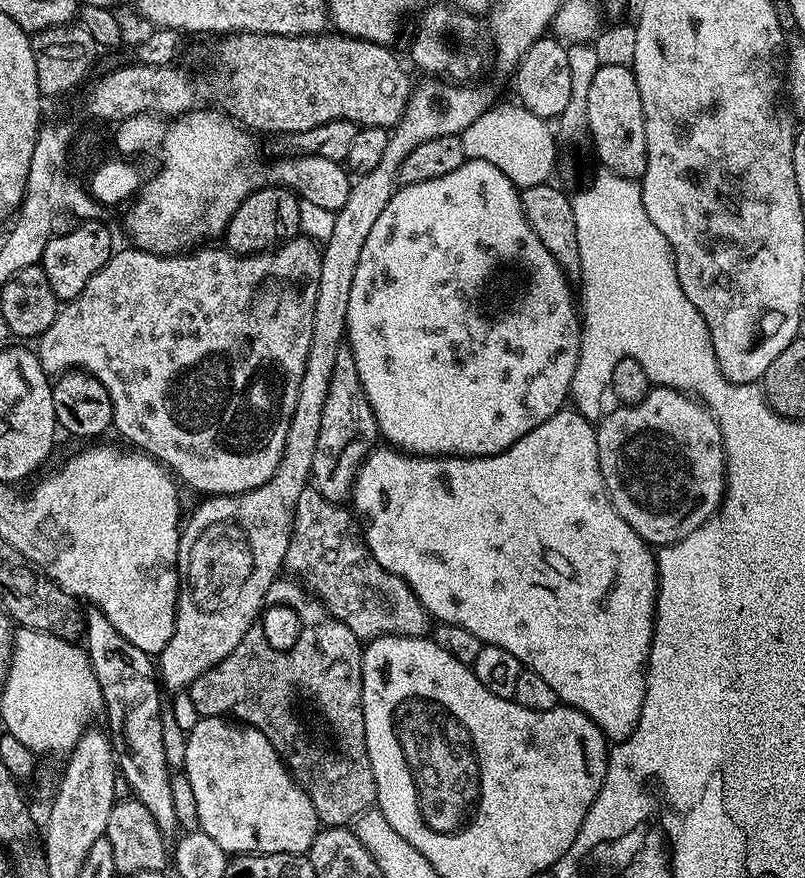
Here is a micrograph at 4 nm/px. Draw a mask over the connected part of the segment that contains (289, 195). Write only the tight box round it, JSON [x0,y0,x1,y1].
[222,186,302,256]

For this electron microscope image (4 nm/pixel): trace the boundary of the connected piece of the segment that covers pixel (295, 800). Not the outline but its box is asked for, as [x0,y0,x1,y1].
[182,716,322,854]

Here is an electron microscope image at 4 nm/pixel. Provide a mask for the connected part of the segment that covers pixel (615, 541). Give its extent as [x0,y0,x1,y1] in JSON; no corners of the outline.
[350,410,656,741]

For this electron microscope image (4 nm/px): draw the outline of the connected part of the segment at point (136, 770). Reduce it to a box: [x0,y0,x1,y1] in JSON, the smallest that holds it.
[82,607,180,837]

